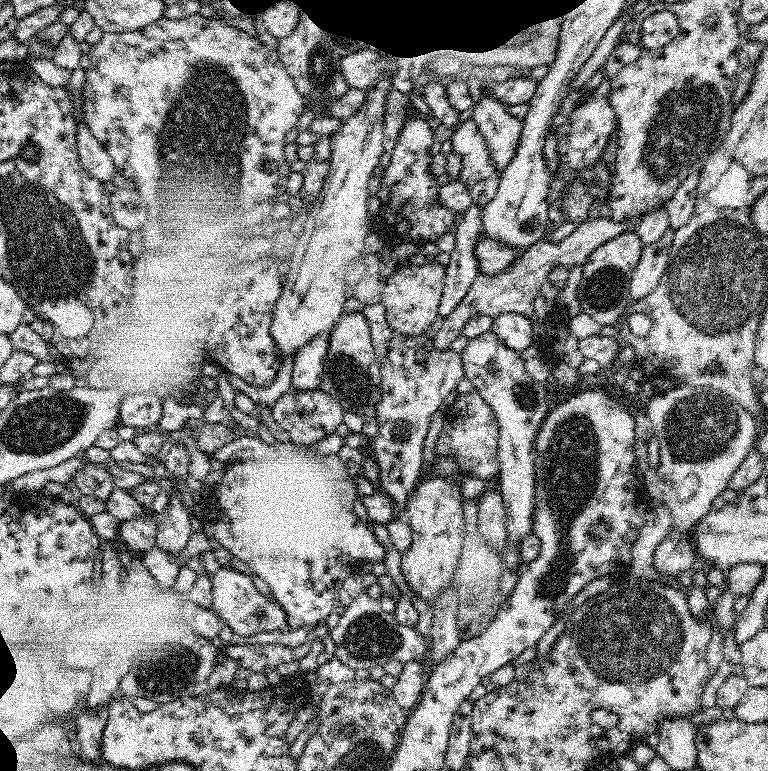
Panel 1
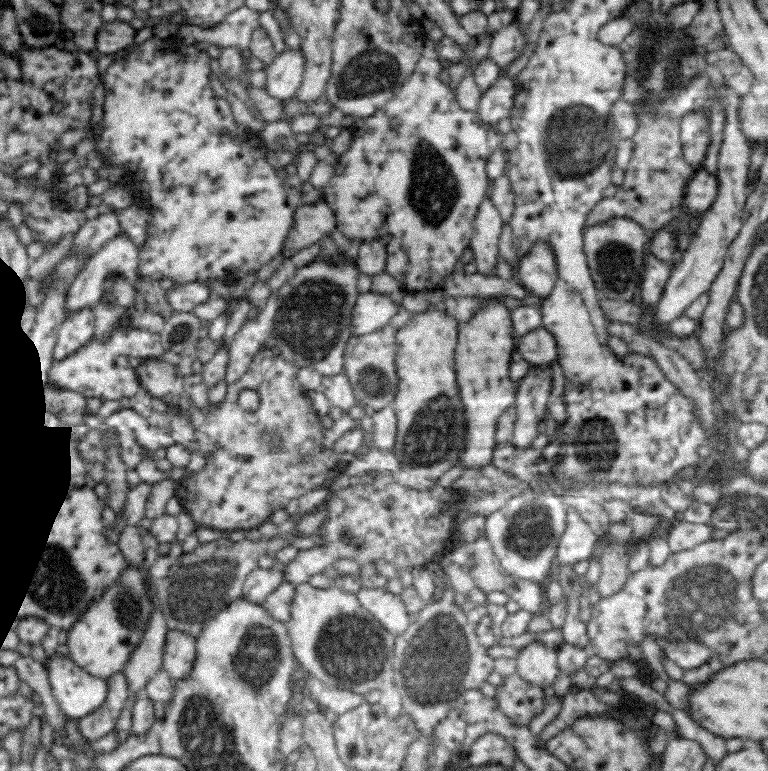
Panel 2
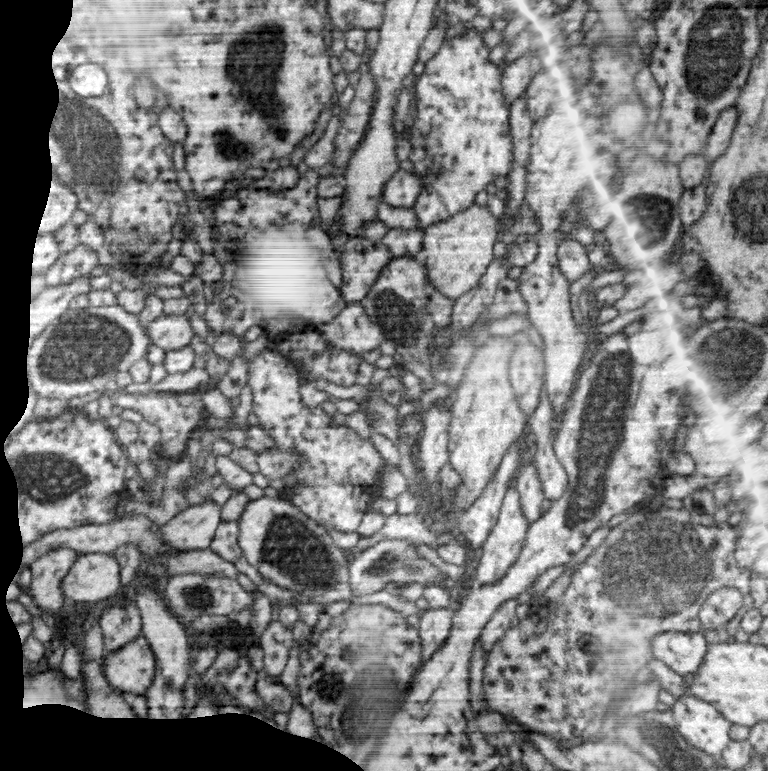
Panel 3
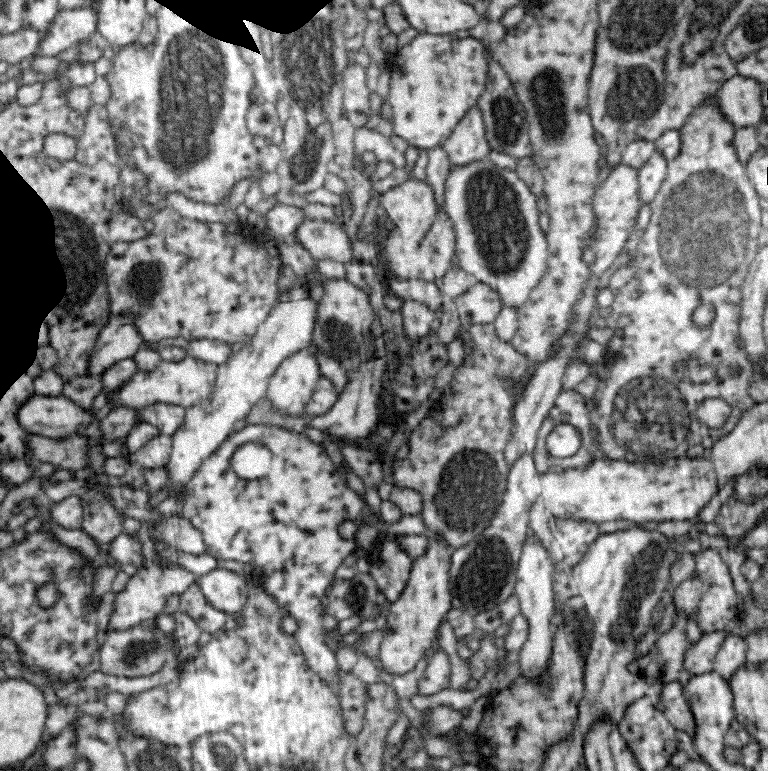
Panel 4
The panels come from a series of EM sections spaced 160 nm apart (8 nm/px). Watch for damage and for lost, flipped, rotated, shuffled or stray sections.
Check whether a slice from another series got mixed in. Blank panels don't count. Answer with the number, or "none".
none

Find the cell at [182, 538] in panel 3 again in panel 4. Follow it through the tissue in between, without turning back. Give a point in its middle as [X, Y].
[96, 741]

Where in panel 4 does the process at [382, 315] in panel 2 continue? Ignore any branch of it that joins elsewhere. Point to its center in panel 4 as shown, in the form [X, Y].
[293, 382]

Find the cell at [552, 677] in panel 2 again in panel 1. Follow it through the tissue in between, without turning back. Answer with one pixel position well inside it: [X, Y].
[479, 600]

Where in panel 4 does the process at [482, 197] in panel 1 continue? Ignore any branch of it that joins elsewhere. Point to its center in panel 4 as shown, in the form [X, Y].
[435, 80]

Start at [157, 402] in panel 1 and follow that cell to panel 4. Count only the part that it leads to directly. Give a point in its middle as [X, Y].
[169, 418]

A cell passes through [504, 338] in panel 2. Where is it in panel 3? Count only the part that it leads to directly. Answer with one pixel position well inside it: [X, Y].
[486, 418]

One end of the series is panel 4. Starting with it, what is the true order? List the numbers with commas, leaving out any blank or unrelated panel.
4, 1, 3, 2

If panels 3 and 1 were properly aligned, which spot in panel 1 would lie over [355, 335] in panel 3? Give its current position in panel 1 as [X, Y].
[315, 410]

